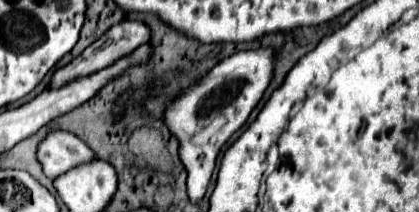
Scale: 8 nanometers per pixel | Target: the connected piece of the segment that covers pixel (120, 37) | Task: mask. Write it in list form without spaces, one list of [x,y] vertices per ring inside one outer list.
[[[122,21],[116,27],[110,27],[96,43],[86,47],[80,57],[56,69],[46,89],[60,87],[66,79],[82,79],[82,75],[92,75],[102,67],[110,67],[110,63],[116,63],[118,57],[122,59],[122,55],[130,55],[130,51],[144,45],[148,39],[150,31],[144,23]]]

